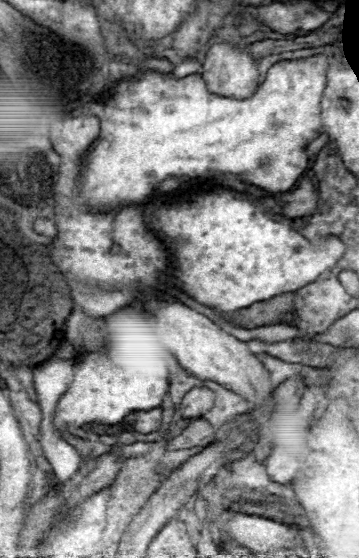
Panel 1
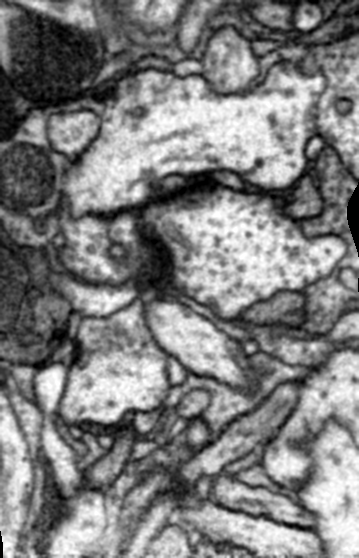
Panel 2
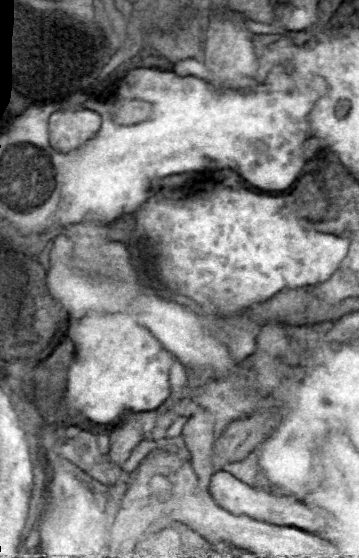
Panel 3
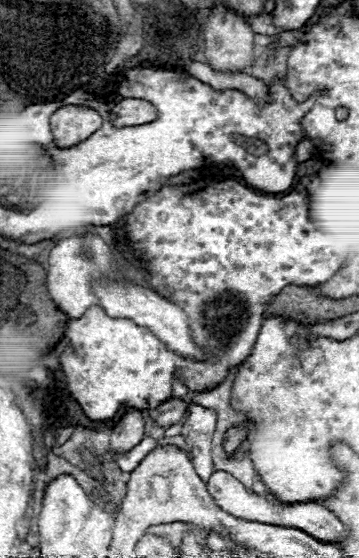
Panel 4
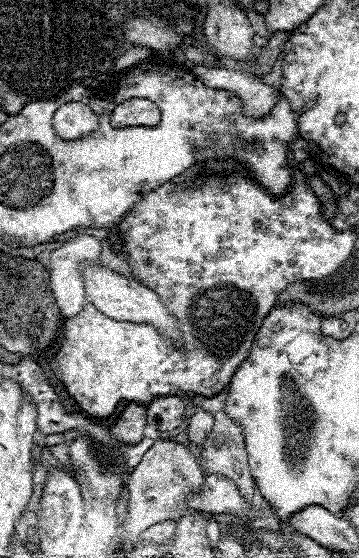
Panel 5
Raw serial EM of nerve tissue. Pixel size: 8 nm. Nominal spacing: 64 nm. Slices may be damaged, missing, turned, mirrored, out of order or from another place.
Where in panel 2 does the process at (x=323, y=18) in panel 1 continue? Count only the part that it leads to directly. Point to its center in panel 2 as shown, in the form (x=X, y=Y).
(x=307, y=17)

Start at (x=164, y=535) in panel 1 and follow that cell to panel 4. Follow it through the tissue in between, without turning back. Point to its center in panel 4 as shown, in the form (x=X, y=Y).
(x=153, y=557)

